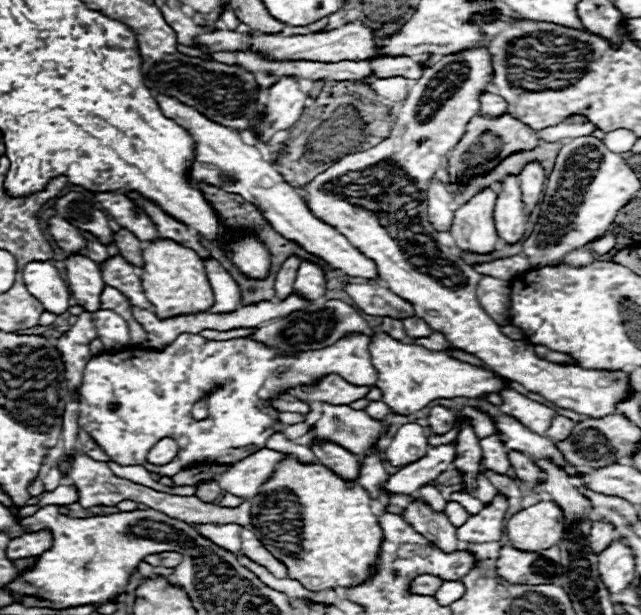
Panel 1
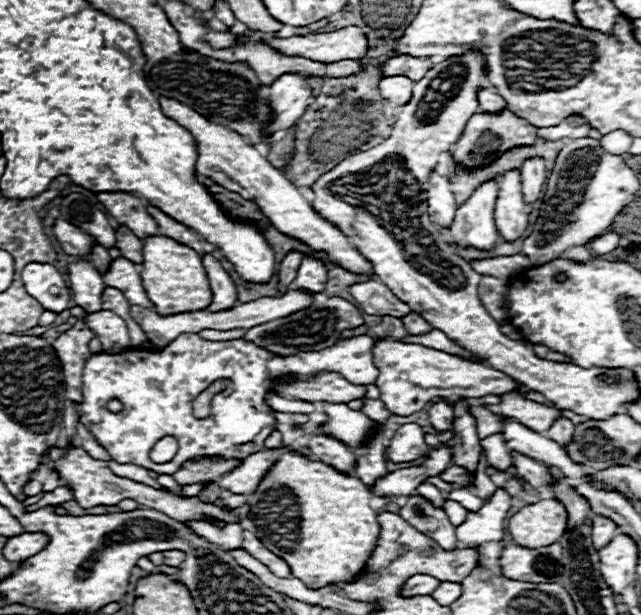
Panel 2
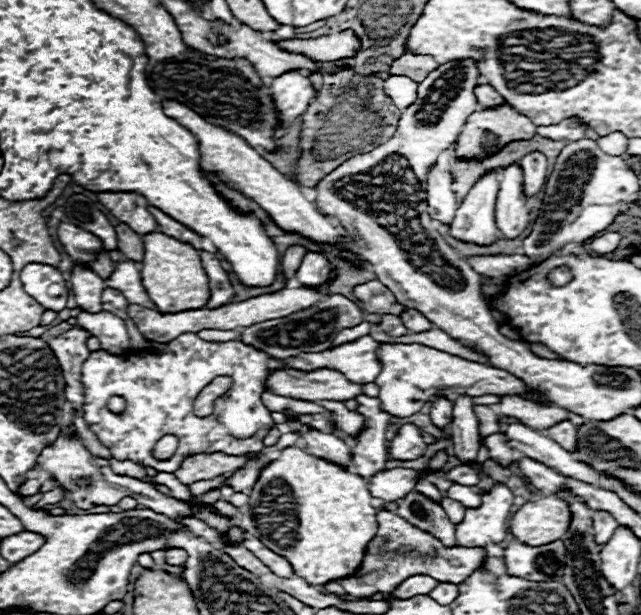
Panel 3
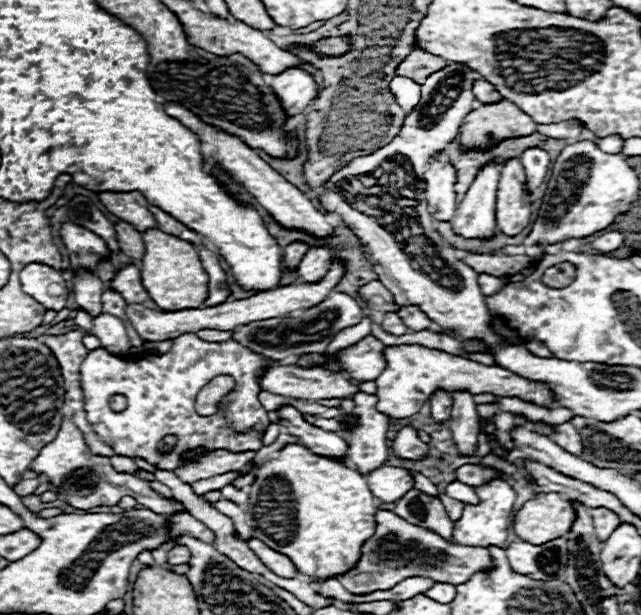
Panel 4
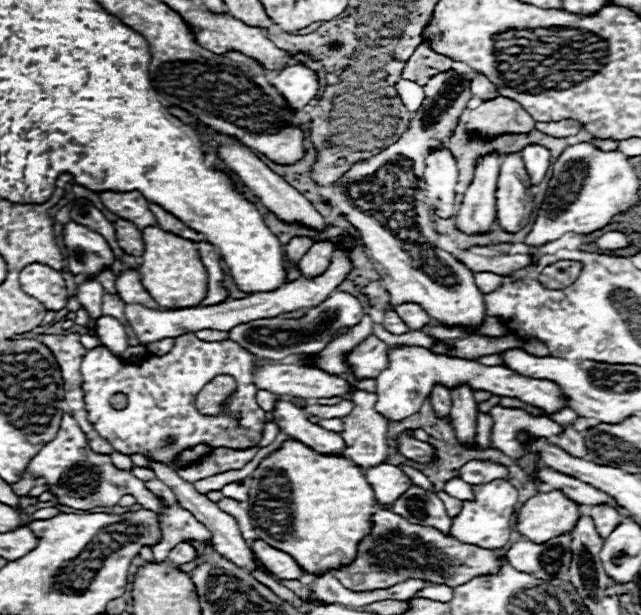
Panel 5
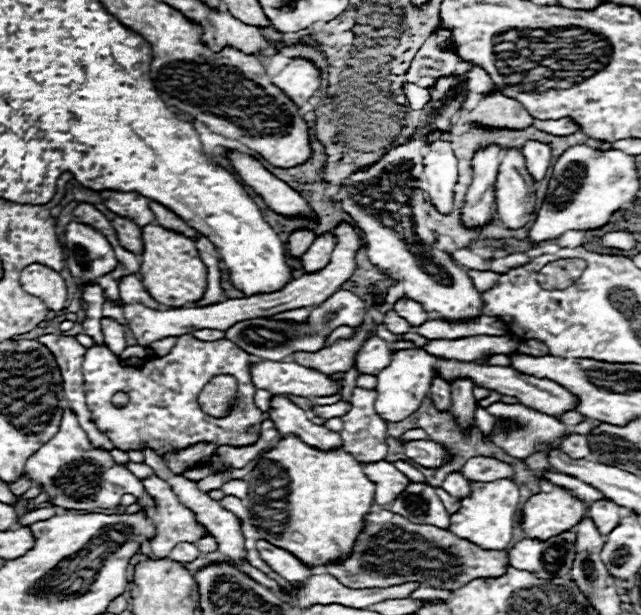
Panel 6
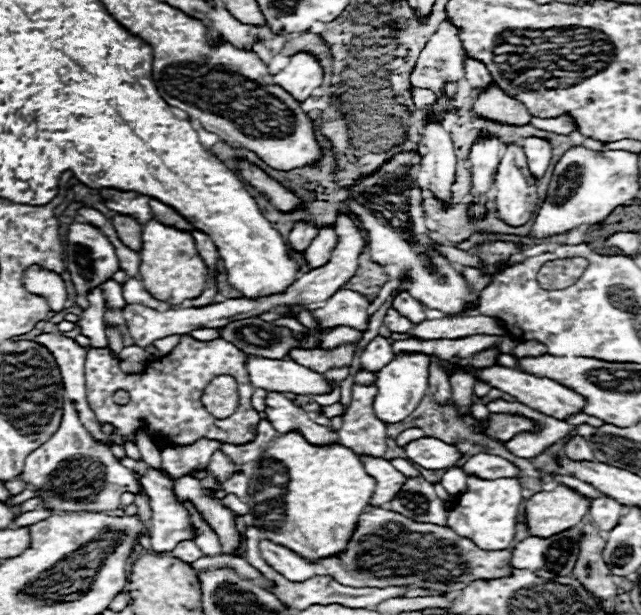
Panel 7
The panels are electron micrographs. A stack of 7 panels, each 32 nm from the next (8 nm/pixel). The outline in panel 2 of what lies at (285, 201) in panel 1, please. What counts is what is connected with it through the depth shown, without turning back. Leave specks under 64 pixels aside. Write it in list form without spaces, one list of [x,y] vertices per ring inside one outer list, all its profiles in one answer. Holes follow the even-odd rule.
[[[162,96],[158,102],[162,106],[164,116],[170,116],[178,124],[182,124],[198,140],[198,164],[196,164],[198,176],[204,176],[214,184],[222,184],[222,188],[238,192],[242,198],[258,204],[258,208],[274,224],[274,228],[278,228],[278,232],[286,232],[286,236],[304,242],[312,252],[322,252],[326,260],[334,262],[336,266],[342,266],[344,270],[354,274],[374,274],[372,262],[360,256],[360,252],[352,248],[348,238],[334,224],[318,216],[312,210],[310,202],[298,192],[298,188],[292,182],[288,182],[278,168],[274,168],[268,160],[264,160],[254,146],[246,144],[238,132],[206,120],[202,114],[194,112],[194,108],[174,98]]]

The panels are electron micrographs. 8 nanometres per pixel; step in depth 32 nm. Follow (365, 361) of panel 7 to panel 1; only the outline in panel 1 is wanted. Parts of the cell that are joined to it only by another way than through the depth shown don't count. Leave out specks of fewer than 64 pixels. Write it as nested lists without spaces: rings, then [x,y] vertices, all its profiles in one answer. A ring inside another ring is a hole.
[[[182,334],[178,336],[170,346],[166,346],[162,352],[156,352],[156,350],[142,350],[142,348],[128,348],[124,352],[116,352],[116,354],[98,354],[98,356],[92,356],[90,362],[86,364],[84,368],[84,376],[82,376],[82,386],[80,386],[80,416],[78,416],[78,426],[84,428],[92,438],[94,442],[110,456],[112,462],[116,464],[142,464],[146,466],[150,472],[156,472],[160,476],[174,476],[178,474],[180,470],[188,468],[188,466],[198,466],[198,464],[234,464],[234,462],[240,462],[242,458],[246,458],[248,454],[256,452],[256,450],[262,450],[266,446],[266,440],[274,434],[274,432],[280,432],[280,426],[282,422],[278,420],[278,410],[272,406],[272,398],[284,398],[284,392],[288,388],[296,388],[296,386],[306,386],[306,384],[316,384],[318,380],[322,380],[322,376],[328,376],[330,372],[334,374],[340,374],[342,378],[350,380],[352,384],[366,384],[366,386],[374,386],[376,384],[376,370],[370,362],[370,352],[368,352],[368,342],[370,338],[368,336],[348,336],[348,338],[342,338],[338,340],[336,344],[332,344],[330,348],[320,348],[320,350],[306,350],[306,352],[298,352],[294,356],[276,356],[276,358],[270,358],[270,348],[266,344],[258,344],[256,340],[250,340],[250,338],[234,338],[234,340],[222,340],[222,342],[214,342],[214,340],[206,340],[198,334]],[[208,394],[208,418],[204,420],[194,420],[192,418],[192,406],[204,396]],[[110,404],[116,404],[118,408],[112,410]],[[162,438],[172,438],[176,440],[178,444],[178,454],[176,458],[170,462],[170,464],[164,464],[164,466],[152,466],[146,462],[146,456],[150,452],[150,448],[160,442]]]

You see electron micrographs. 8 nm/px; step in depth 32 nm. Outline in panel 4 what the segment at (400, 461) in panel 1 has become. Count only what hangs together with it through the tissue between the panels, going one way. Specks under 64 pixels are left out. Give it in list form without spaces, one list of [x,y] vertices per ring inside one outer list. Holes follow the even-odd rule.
[[[404,426],[396,438],[392,440],[392,450],[396,456],[406,460],[420,460],[428,452],[428,444],[420,440],[418,430],[412,426]]]

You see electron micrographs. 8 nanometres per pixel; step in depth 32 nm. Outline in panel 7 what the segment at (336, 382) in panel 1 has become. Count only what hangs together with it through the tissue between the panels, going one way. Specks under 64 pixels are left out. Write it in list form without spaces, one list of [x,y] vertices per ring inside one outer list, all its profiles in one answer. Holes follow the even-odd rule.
[[[248,358],[246,370],[250,374],[252,386],[264,388],[268,392],[292,392],[310,396],[310,394],[328,394],[332,390],[324,374],[304,368],[294,360]]]

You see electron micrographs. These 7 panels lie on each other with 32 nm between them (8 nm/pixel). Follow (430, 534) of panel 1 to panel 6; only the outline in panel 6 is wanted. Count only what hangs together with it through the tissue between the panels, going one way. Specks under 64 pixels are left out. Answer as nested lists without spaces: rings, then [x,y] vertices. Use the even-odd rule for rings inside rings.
[[[410,482],[408,488],[392,504],[388,504],[384,508],[392,510],[416,524],[432,524],[438,528],[450,526],[450,516],[444,510],[444,506],[432,486]]]

